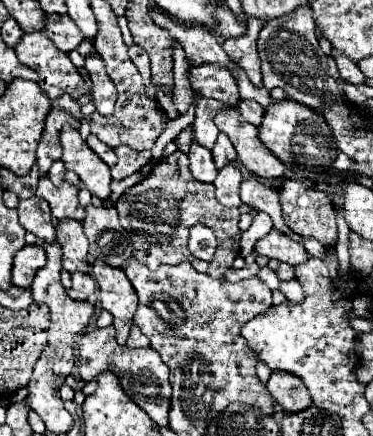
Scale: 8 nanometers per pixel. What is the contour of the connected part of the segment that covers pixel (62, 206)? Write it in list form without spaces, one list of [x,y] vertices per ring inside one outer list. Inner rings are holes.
[[[48,177],[40,179],[36,195],[46,199],[50,209],[52,209],[52,219],[54,225],[58,225],[60,219],[70,217],[76,221],[82,221],[84,217],[84,207],[78,203],[78,187],[70,185],[70,183],[62,183],[62,185],[52,185],[52,181]]]

